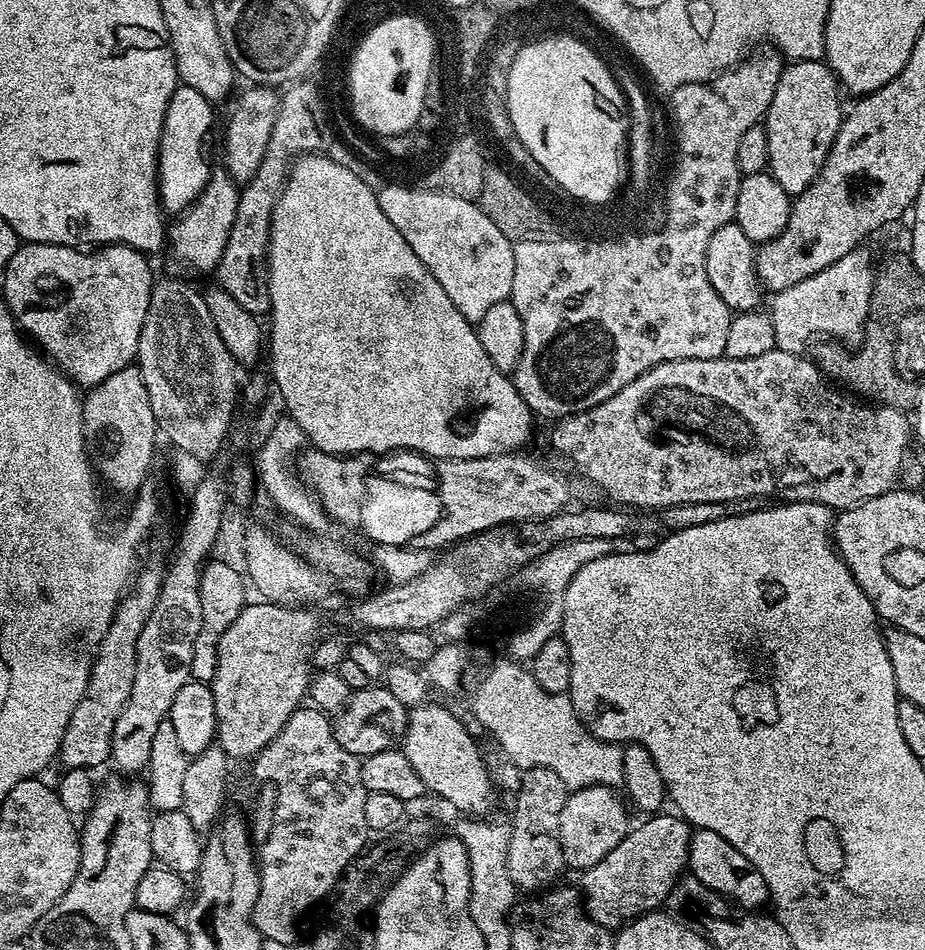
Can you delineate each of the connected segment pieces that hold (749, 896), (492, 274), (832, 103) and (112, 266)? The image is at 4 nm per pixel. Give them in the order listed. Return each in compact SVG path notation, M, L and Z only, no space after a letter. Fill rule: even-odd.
M697 828L690 838L688 847L688 867L691 879L698 881L702 886L706 886L717 896L723 896L733 905L744 910L760 910L769 903L768 887L762 878L762 874L746 858L746 854L738 854L722 834L714 834L714 830ZM732 899L732 900L731 900ZM741 904L741 905L740 905Z
M385 183L378 195L382 214L394 222L394 230L410 242L410 250L422 258L426 270L438 278L442 290L458 306L458 314L479 322L486 310L509 299L514 286L514 244L494 226L479 203L463 200L448 192Z
M798 60L789 63L778 78L778 90L774 90L774 98L762 121L768 147L767 171L772 173L778 186L782 186L782 190L786 190L793 198L801 196L814 183L826 162L830 146L846 115L846 104L840 101L840 96L842 97L840 82L824 60Z
M21 243L20 248L2 269L3 303L7 304L17 325L37 340L39 351L55 364L73 384L81 389L106 382L110 374L129 367L135 361L138 338L146 322L150 294L154 283L149 257L137 248L109 244L99 250L67 248L64 244Z

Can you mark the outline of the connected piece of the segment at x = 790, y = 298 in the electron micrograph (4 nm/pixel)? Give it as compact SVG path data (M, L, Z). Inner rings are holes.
M859 248L851 251L850 254L846 254L825 270L819 271L818 274L811 275L810 278L803 279L802 282L795 283L794 286L787 287L786 290L773 295L770 315L774 322L776 348L786 353L799 355L805 351L806 344L816 336L824 336L820 338L832 340L846 338L854 342L863 335L874 287L874 268L871 268L870 256L865 250Z

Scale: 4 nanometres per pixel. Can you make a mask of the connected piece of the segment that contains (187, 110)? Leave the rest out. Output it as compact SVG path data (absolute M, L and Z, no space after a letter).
M180 84L172 96L160 135L160 153L156 163L156 187L160 194L160 207L165 213L179 214L187 210L196 201L198 194L202 194L208 175L214 170L213 165L208 165L212 108L213 101L185 84Z

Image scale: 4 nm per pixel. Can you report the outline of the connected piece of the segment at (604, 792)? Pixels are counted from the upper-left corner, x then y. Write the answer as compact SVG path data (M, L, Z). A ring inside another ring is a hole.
M601 784L586 786L569 791L568 801L562 808L560 824L560 840L564 863L569 869L583 870L594 866L594 862L602 862L622 838L626 838L630 821L624 809L625 801L620 801L621 793L615 788L607 788Z

